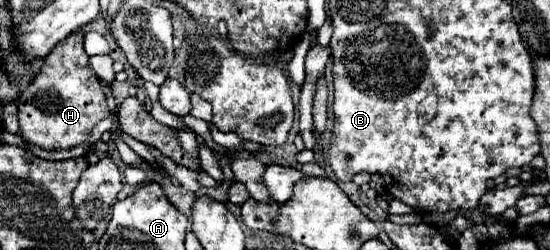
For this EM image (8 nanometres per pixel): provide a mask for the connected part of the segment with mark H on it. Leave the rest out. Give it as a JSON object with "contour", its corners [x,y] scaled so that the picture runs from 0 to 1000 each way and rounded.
{"contour":[[[136,128],[107,168],[82,232],[67,312],[42,360],[35,408],[38,544],[78,600],[125,600],[162,560],[173,496],[198,464],[191,376],[162,272],[162,224],[151,208],[151,136]]]}

